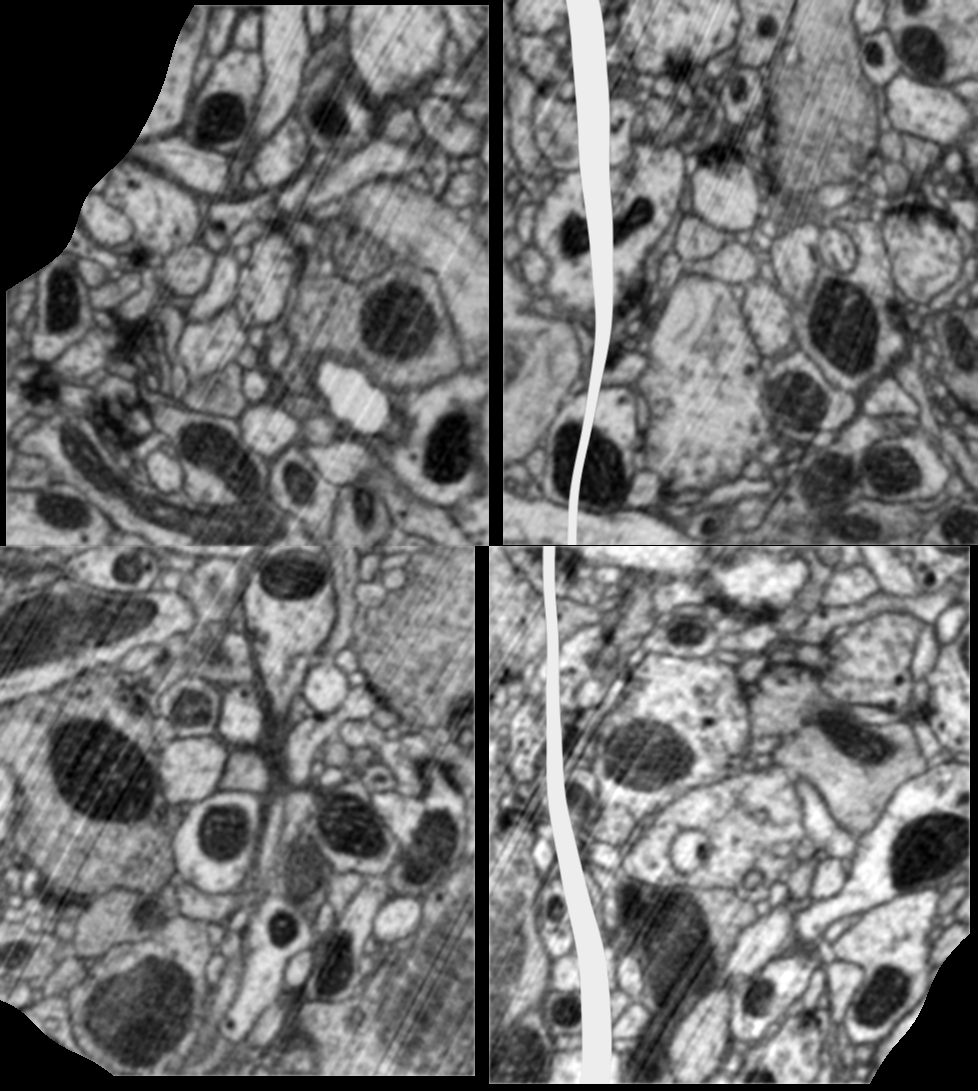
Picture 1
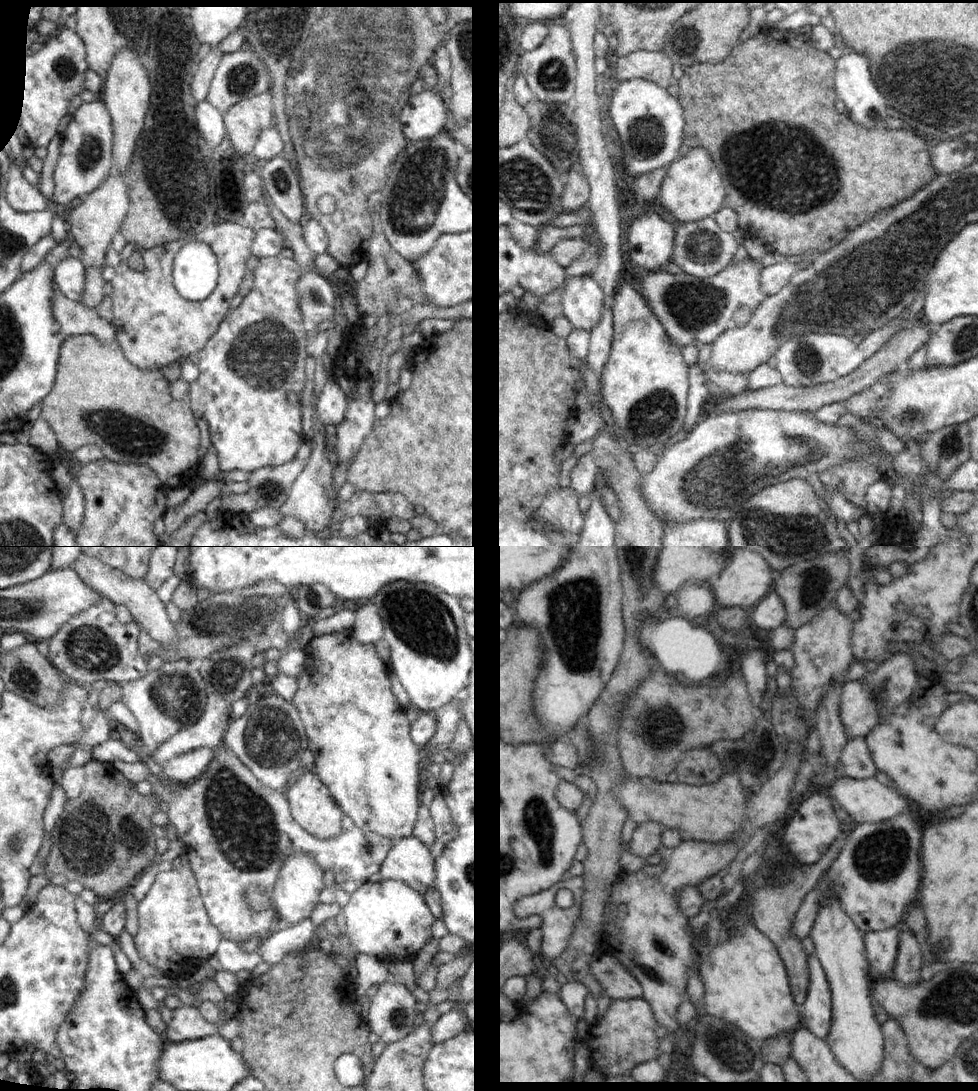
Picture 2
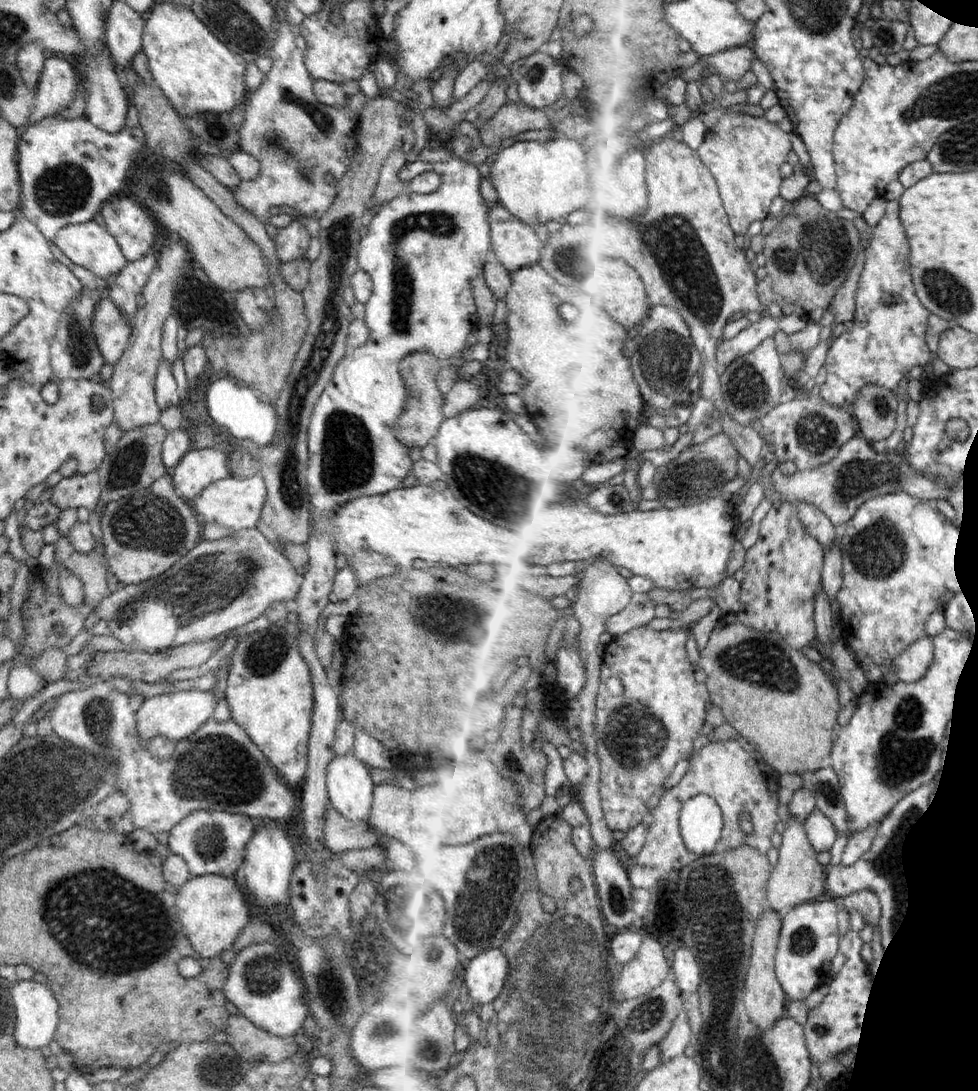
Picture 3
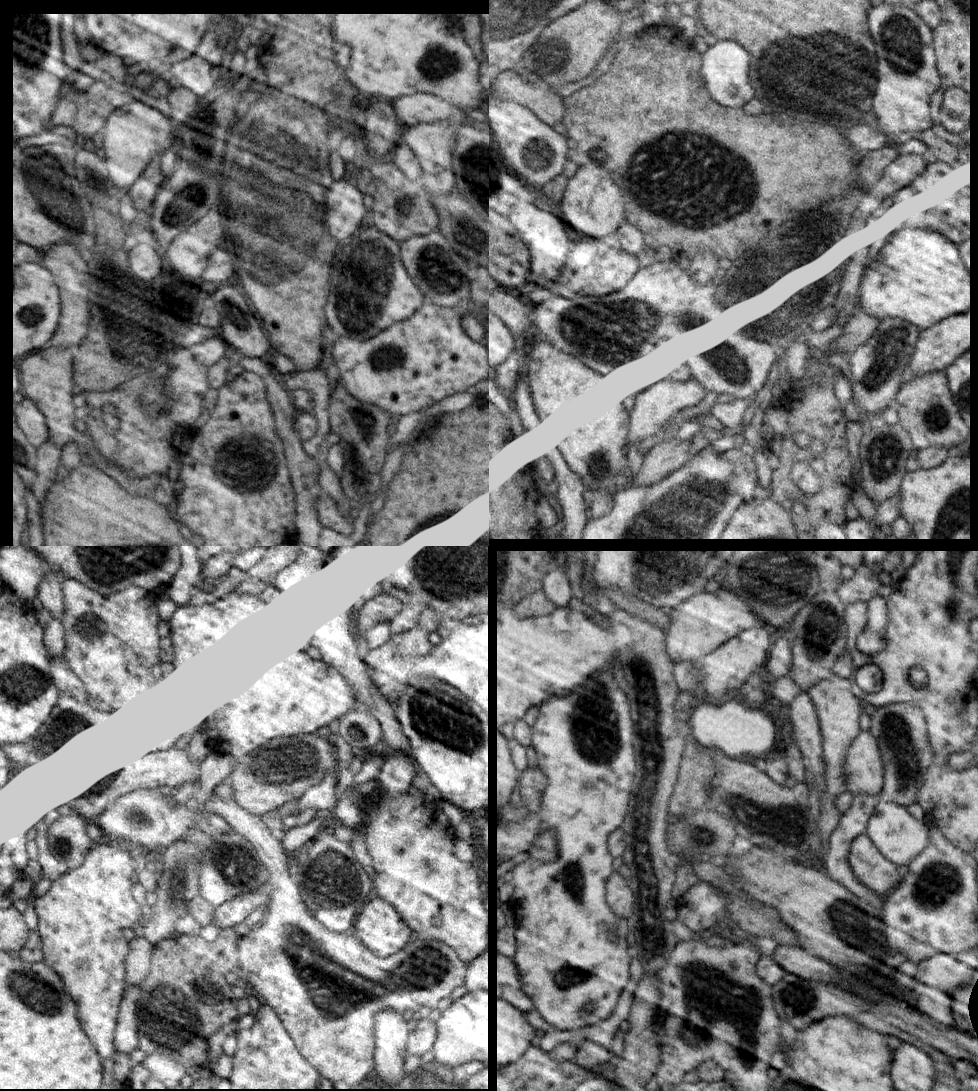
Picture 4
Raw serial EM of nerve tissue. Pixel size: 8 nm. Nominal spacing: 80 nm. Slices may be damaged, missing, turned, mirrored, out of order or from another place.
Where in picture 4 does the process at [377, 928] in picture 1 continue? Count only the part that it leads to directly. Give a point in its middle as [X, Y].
[345, 211]

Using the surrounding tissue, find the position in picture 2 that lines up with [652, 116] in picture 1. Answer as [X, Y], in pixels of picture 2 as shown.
[524, 949]

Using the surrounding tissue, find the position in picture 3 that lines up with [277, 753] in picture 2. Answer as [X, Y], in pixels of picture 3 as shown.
[658, 345]

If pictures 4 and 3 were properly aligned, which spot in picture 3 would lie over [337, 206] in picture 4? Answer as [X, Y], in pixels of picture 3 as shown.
[498, 981]

